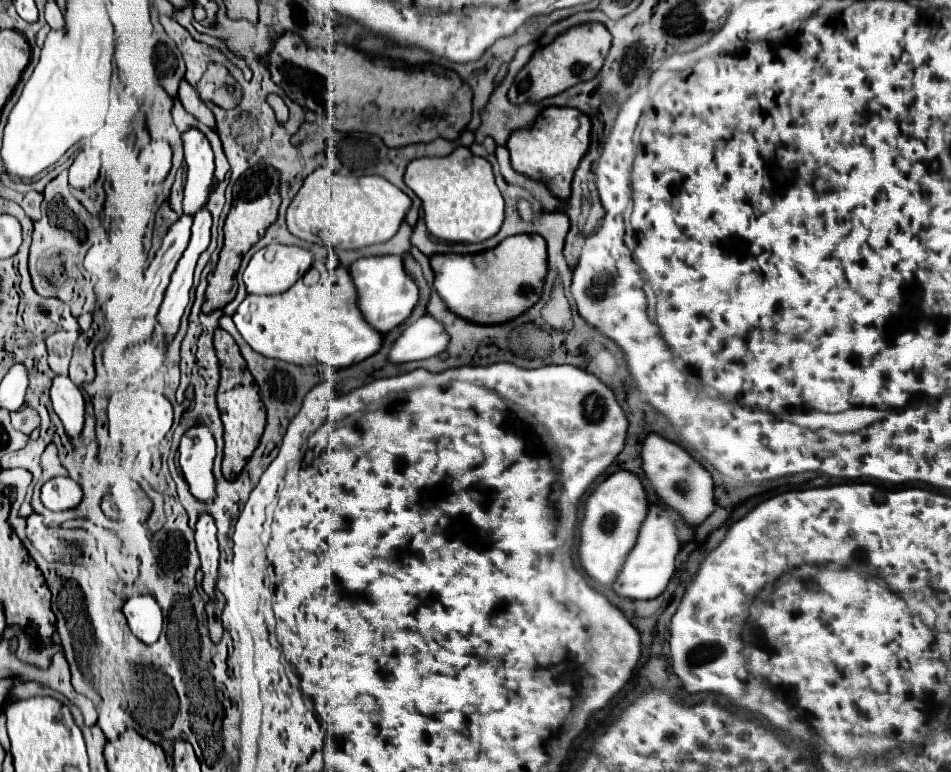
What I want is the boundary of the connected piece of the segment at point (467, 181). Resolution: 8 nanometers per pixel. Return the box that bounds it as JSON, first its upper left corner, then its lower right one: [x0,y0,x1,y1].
[405,146,503,242]

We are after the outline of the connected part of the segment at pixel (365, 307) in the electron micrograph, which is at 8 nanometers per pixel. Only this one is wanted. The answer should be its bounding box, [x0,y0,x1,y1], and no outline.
[349,256,417,334]

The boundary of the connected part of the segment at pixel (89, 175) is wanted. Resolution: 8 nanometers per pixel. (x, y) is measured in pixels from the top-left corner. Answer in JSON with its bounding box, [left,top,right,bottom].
[69,146,101,190]

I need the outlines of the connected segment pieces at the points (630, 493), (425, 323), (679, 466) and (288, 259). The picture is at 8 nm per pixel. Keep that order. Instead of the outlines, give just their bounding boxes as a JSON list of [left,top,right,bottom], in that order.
[[579,470,649,584],[389,314,449,362],[643,434,713,526],[243,244,313,294]]

